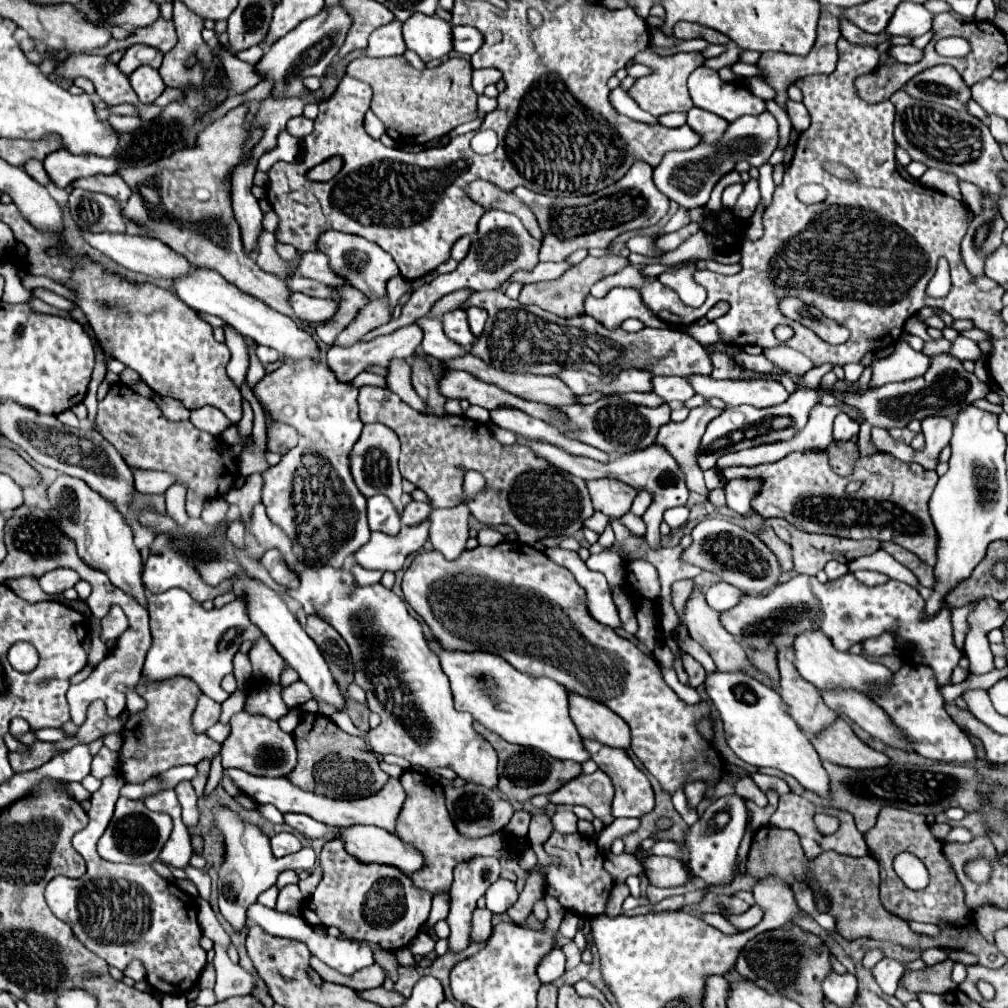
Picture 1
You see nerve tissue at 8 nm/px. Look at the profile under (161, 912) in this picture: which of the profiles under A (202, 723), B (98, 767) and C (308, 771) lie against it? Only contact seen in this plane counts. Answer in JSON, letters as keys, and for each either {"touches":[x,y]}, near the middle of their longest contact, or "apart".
{"A":"apart","B":{"touches":[110,775]},"C":"apart"}

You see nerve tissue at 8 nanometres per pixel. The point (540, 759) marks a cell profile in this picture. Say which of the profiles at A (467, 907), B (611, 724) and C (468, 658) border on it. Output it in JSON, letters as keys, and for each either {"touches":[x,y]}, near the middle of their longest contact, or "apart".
{"A":"apart","B":"apart","C":{"touches":[527,747]}}

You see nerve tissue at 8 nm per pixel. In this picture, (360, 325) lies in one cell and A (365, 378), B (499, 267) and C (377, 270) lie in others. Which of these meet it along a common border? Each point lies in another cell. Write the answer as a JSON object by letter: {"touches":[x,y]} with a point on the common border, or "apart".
{"A":"apart","B":{"touches":[375,328]},"C":{"touches":[378,298]}}

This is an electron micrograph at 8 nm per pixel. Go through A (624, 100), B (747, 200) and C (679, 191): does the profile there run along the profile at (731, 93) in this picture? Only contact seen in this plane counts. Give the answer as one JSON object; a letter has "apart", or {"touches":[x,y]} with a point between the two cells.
{"A":"apart","B":"apart","C":{"touches":[747,114]}}

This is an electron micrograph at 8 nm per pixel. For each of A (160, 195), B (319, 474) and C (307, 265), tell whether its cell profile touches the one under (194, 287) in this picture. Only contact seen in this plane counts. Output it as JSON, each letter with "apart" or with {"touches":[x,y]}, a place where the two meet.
{"A":{"touches":[244,291]},"B":{"touches":[301,360]},"C":"apart"}

